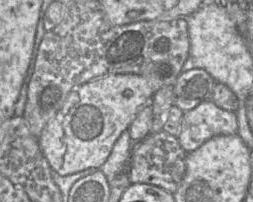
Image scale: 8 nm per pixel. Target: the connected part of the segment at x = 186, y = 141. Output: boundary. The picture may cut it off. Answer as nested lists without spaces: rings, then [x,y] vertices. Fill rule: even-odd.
[[[209,100],[184,112],[177,138],[183,150],[189,153],[214,136],[237,134],[237,130],[236,113],[221,109]]]

